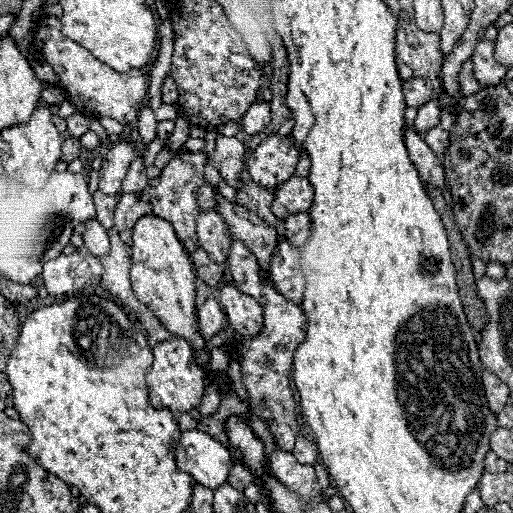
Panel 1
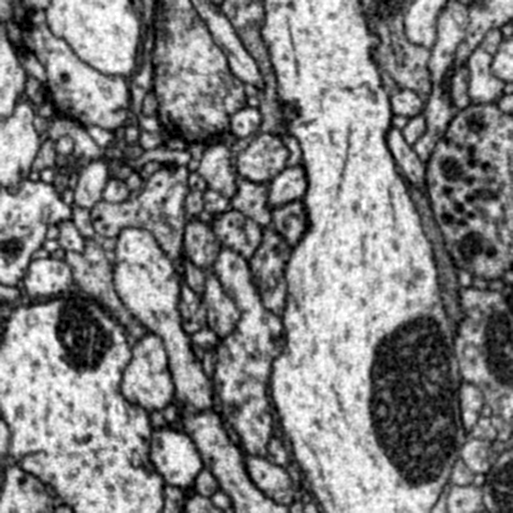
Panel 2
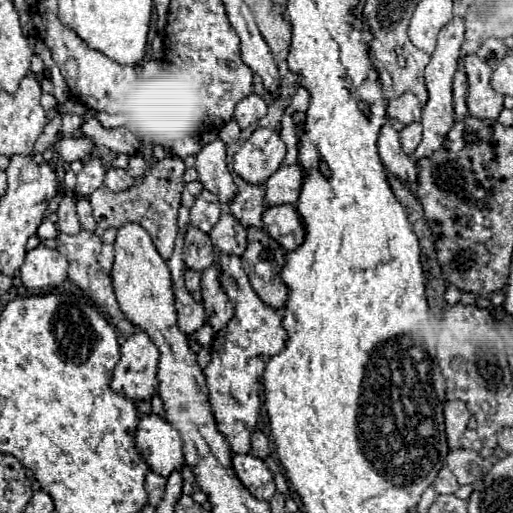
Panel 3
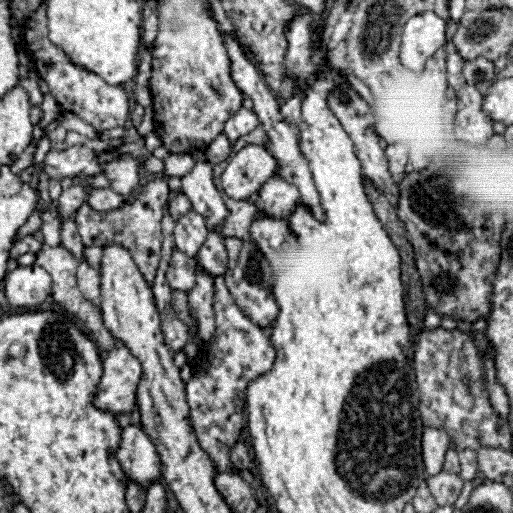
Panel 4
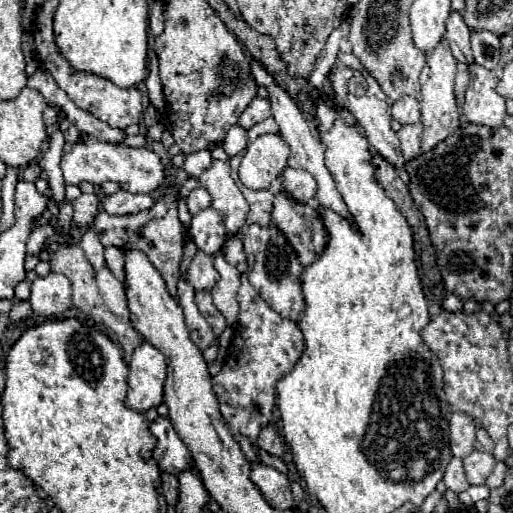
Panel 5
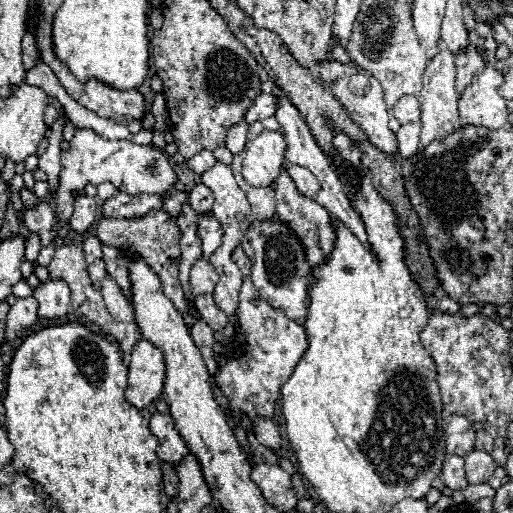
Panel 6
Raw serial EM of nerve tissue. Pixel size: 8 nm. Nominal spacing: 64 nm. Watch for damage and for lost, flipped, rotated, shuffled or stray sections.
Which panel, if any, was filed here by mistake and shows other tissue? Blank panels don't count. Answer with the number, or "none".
none

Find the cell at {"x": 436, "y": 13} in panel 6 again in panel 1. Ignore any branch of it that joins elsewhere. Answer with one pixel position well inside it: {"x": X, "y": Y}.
{"x": 428, "y": 2}

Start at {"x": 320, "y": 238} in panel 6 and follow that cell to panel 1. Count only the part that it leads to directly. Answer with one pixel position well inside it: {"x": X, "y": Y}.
{"x": 297, "y": 226}

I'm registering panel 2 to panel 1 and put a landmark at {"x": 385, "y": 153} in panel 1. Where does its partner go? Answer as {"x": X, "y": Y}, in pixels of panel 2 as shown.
{"x": 374, "y": 157}

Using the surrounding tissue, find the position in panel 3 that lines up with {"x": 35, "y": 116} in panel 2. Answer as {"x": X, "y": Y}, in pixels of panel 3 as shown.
{"x": 42, "y": 97}

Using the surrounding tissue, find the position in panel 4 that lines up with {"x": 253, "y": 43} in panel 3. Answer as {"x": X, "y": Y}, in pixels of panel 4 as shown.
{"x": 241, "y": 61}

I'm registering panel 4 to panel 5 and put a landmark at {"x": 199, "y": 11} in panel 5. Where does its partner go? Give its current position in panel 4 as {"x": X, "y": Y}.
{"x": 193, "y": 15}

